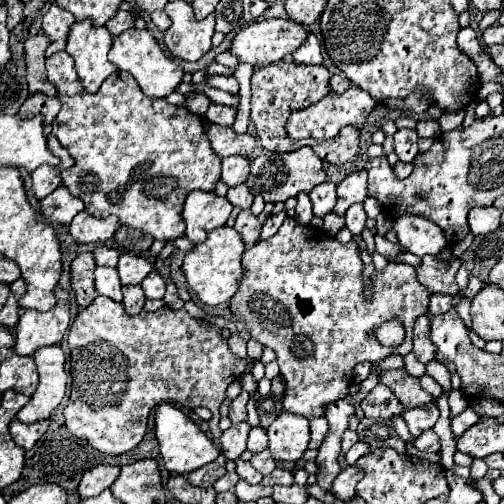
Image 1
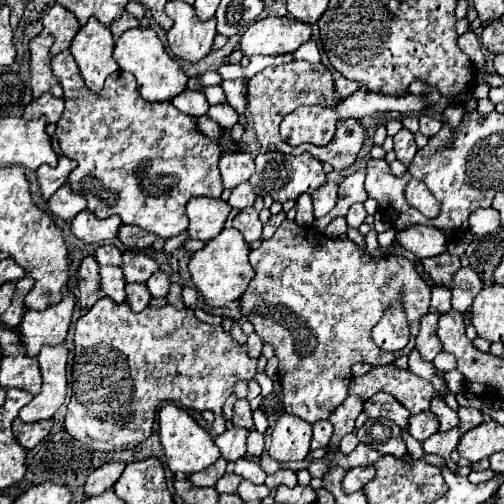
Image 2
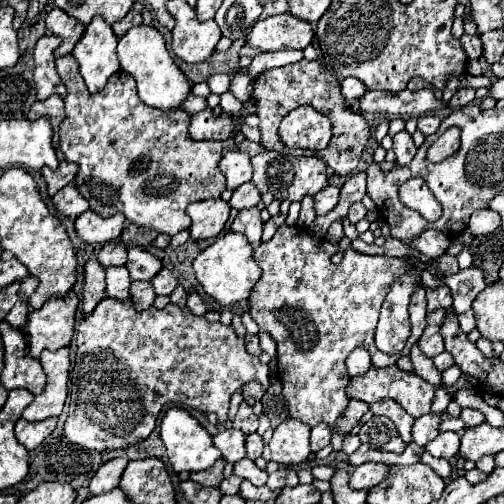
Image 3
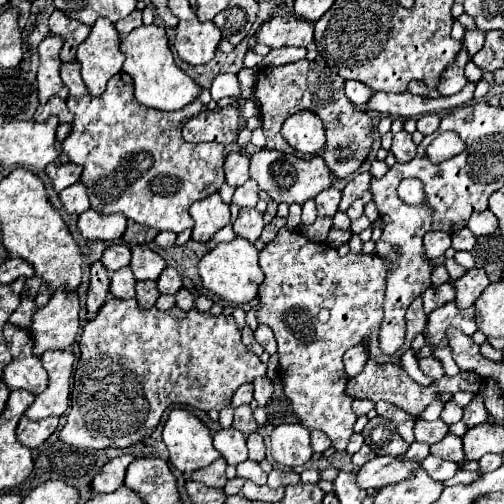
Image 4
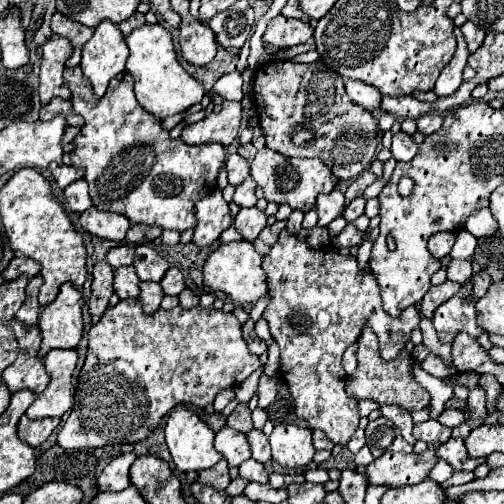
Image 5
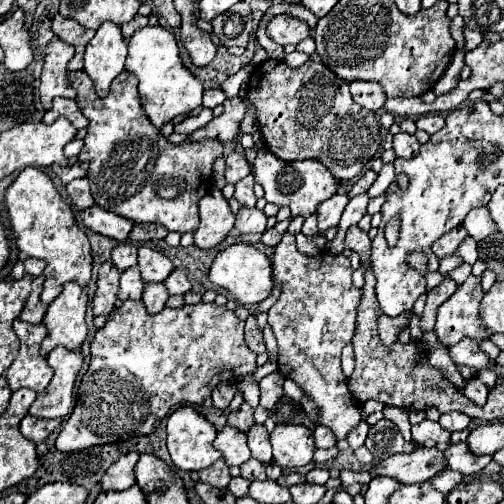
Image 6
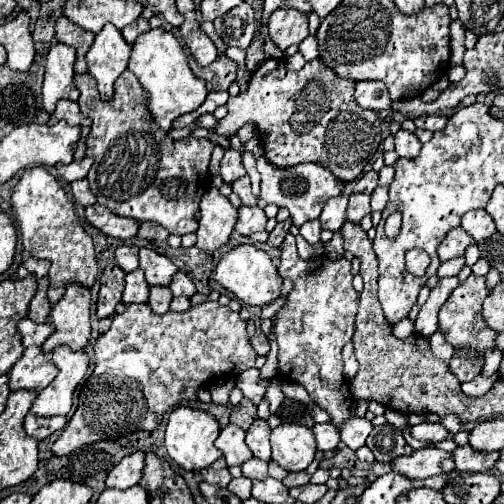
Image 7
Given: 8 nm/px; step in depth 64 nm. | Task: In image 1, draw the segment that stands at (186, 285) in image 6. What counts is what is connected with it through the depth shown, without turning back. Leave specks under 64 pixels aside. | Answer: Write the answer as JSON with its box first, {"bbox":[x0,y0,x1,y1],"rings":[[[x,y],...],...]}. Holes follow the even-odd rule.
{"bbox":[142,272,166,300],"rings":[[[150,272],[150,276],[146,276],[144,280],[142,280],[142,290],[144,290],[144,294],[146,294],[146,298],[150,298],[150,300],[160,300],[160,298],[164,298],[164,286],[166,286],[166,282],[164,282],[164,278],[158,274],[158,272]]]}

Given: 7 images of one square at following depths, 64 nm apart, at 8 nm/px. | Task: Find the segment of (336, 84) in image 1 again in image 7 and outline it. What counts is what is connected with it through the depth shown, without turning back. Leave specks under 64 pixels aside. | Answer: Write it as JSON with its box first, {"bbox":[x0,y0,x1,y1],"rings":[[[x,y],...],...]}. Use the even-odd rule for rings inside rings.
{"bbox":[354,82,392,112],"rings":[[[356,82],[354,98],[362,108],[368,108],[374,112],[388,110],[392,102],[388,96],[388,90],[380,82]]]}

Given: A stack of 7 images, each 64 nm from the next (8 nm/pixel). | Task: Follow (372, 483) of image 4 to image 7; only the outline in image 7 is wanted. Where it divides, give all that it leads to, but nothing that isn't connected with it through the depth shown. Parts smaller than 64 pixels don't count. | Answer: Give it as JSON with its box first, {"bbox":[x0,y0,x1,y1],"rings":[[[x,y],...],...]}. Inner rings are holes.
{"bbox":[390,446,452,480],"rings":[[[426,446],[420,450],[414,450],[410,456],[398,456],[390,462],[392,472],[406,476],[410,480],[424,480],[434,474],[452,472],[452,454],[438,450],[436,446]]]}

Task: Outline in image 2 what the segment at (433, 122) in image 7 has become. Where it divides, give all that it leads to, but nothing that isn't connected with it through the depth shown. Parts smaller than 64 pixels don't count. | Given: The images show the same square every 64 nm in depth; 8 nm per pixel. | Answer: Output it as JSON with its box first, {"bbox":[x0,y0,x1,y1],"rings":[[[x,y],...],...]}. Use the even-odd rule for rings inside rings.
{"bbox":[420,116,442,136],"rings":[[[420,116],[420,134],[424,134],[424,136],[434,136],[434,134],[438,134],[440,132],[440,128],[442,128],[442,122],[438,120],[438,118],[434,118],[434,116]]]}

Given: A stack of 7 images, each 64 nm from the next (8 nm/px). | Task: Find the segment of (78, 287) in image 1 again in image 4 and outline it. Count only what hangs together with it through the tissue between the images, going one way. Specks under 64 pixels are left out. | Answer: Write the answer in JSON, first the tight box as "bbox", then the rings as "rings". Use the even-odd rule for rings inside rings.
{"bbox":[86,262,110,318],"rings":[[[94,262],[90,266],[90,286],[88,286],[88,292],[86,292],[86,310],[88,310],[90,318],[106,302],[108,284],[110,284],[110,278],[108,278],[106,268],[102,266],[102,262]]]}

